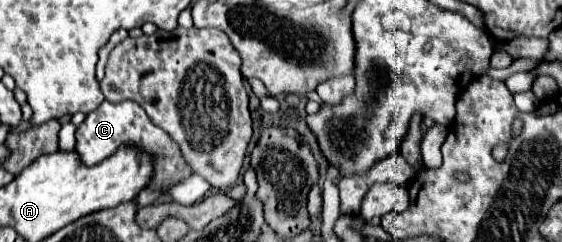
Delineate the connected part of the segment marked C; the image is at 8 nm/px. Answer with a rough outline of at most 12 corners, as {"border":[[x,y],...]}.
{"border":[[136,101],[110,103],[76,129],[78,157],[100,163],[118,147],[154,155],[148,189],[192,175],[176,141]]}

